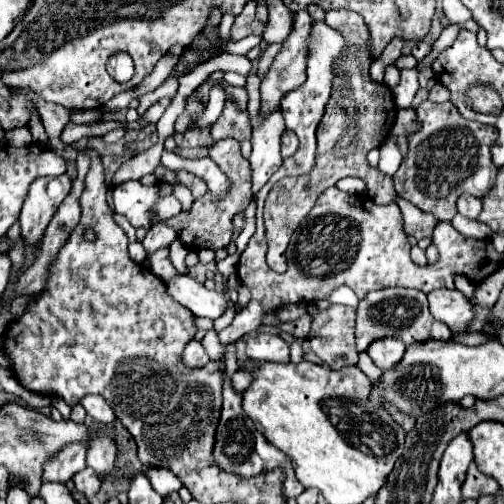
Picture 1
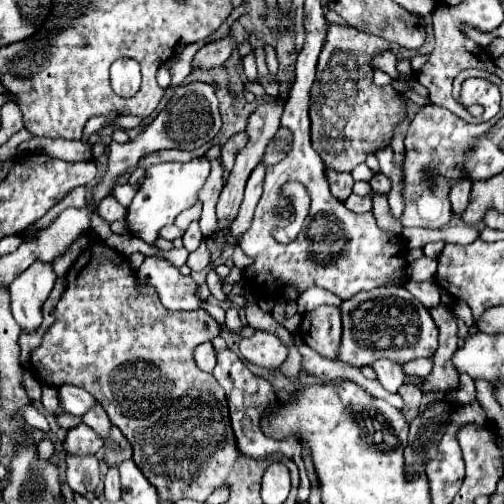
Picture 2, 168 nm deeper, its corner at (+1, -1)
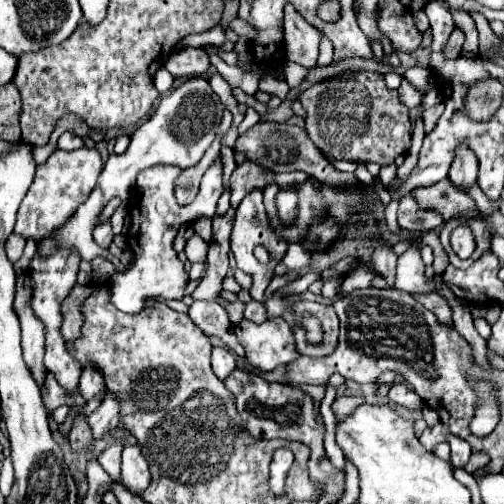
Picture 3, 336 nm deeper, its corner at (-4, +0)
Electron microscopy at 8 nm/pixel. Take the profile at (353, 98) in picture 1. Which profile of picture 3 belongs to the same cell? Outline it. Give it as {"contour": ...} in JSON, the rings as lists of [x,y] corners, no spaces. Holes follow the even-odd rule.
{"contour":[[[344,71],[342,75],[324,79],[314,83],[308,91],[298,95],[300,103],[306,109],[306,131],[314,145],[328,159],[344,159],[344,161],[360,161],[360,163],[378,163],[390,165],[394,159],[410,149],[410,117],[408,107],[398,99],[398,91],[388,89],[380,73],[370,71]]]}

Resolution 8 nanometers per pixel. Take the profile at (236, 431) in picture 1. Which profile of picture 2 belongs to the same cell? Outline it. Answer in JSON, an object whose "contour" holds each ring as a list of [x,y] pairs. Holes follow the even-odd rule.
{"contour":[[[223,350],[217,352],[217,366],[213,370],[215,380],[221,384],[221,388],[227,394],[227,402],[229,402],[229,412],[231,412],[231,426],[237,438],[237,446],[239,450],[249,456],[249,458],[267,458],[273,452],[283,452],[287,458],[291,458],[299,470],[301,470],[301,484],[299,484],[299,496],[297,502],[305,502],[309,496],[309,478],[305,472],[305,464],[303,464],[303,450],[301,450],[301,442],[297,442],[297,438],[269,438],[267,434],[263,434],[261,430],[261,414],[265,414],[265,406],[271,406],[277,400],[277,392],[275,388],[249,372],[249,368],[241,362],[241,358],[231,352],[231,350]]]}

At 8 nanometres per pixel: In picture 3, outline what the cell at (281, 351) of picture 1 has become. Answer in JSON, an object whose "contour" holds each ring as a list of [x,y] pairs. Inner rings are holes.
{"contour":[[[282,317],[268,319],[260,325],[242,319],[234,327],[234,333],[246,351],[246,359],[262,371],[274,371],[278,365],[302,357],[290,325]]]}

